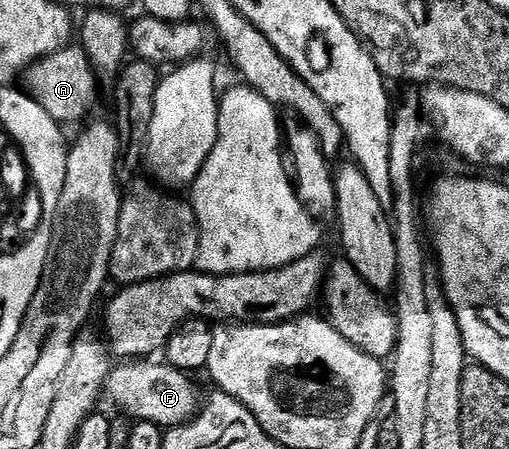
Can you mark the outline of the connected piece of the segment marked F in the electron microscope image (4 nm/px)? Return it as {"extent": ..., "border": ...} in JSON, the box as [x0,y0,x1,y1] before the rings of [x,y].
{"extent":[103,359,201,431],"border":[[[135,359],[130,363],[119,363],[112,368],[103,385],[105,401],[115,409],[120,409],[124,418],[132,422],[144,421],[158,425],[166,431],[185,425],[195,418],[201,408],[201,393],[195,390],[195,385],[188,374],[173,366],[160,363],[155,359]]]}

